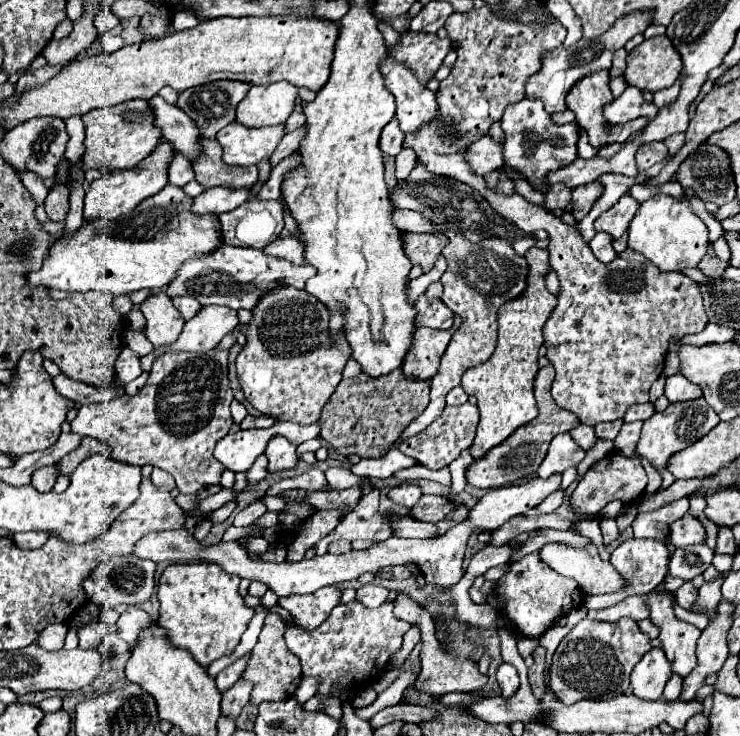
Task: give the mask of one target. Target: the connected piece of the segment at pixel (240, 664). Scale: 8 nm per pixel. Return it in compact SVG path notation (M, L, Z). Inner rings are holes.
M243 654L237 662L233 662L231 666L227 666L225 670L221 670L221 672L217 674L217 688L219 688L221 692L225 692L231 684L235 684L235 682L241 678L241 674L243 674L245 664L249 662L249 658L251 658L251 654Z

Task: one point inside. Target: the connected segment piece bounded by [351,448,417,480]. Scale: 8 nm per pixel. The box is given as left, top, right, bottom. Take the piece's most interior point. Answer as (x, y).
(385, 467)

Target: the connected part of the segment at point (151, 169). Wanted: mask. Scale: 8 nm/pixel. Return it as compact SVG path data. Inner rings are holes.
M161 142L159 148L155 148L155 152L151 152L151 156L147 156L145 160L139 162L139 166L135 166L131 170L123 170L123 172L111 172L109 176L93 180L85 194L85 210L83 210L85 222L99 220L99 218L101 220L117 220L119 216L133 212L135 206L139 202L143 202L145 198L163 190L167 184L167 166L169 166L171 158L173 158L171 144Z

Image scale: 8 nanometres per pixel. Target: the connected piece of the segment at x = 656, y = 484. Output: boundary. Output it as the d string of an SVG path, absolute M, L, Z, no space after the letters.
M639 456L639 460L641 460L648 476L648 483L645 491L648 494L653 494L659 490L662 484L662 478L658 471L643 456Z

